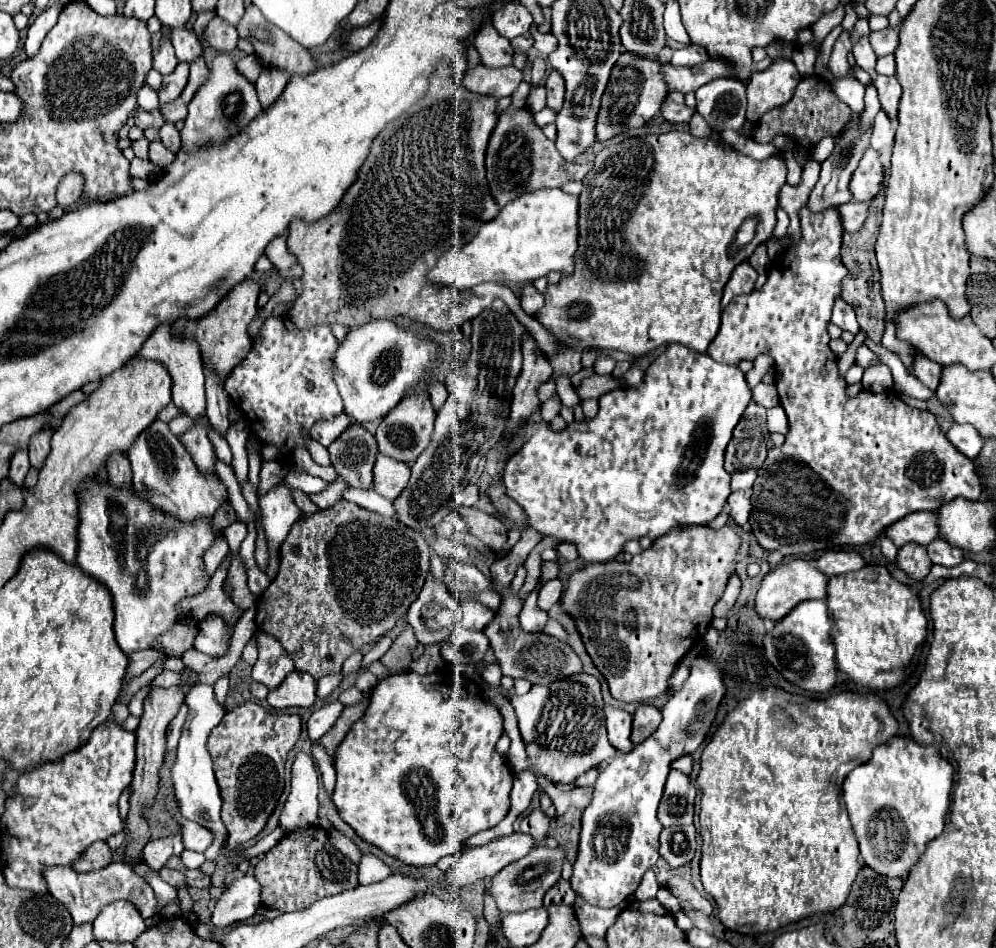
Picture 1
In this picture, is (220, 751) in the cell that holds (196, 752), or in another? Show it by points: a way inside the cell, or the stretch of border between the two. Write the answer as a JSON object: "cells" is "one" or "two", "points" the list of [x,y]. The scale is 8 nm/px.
{"cells":"two","points":[[226,712],[221,722],[209,735],[207,751],[210,753],[213,762],[214,776],[217,780],[222,799],[221,821],[223,821],[228,831]]}

